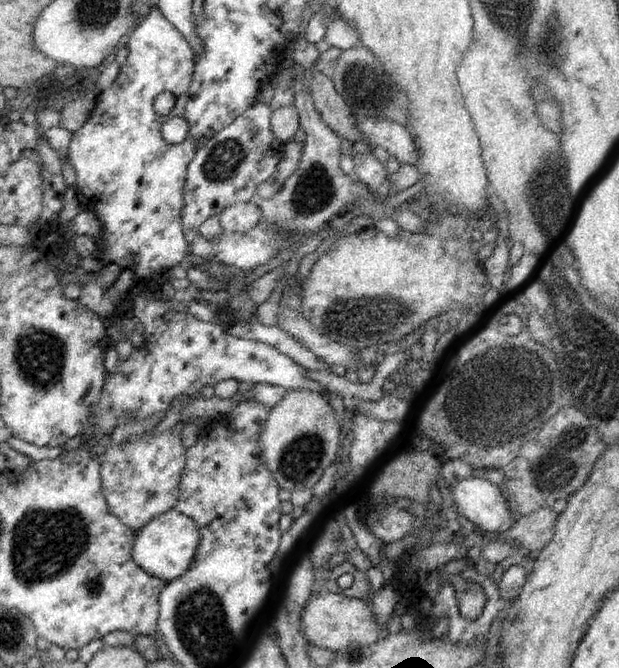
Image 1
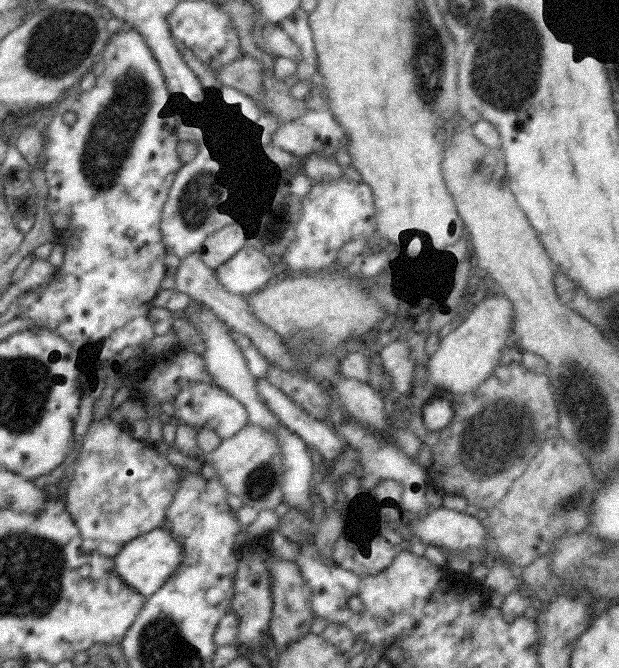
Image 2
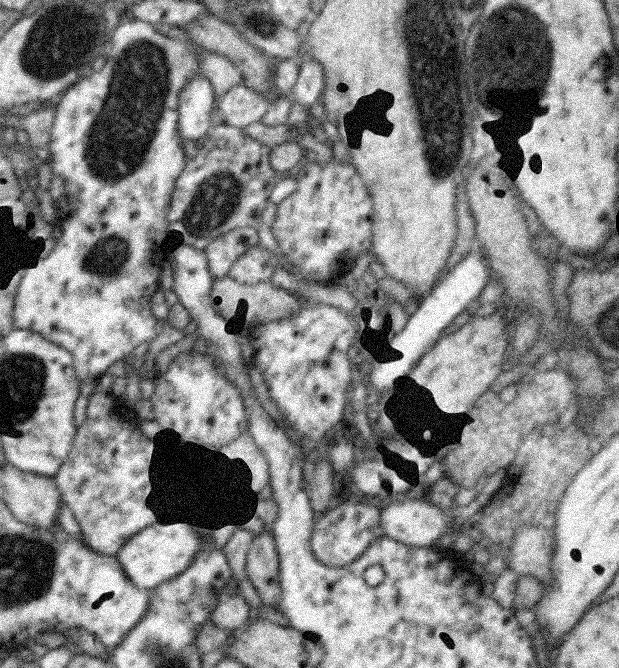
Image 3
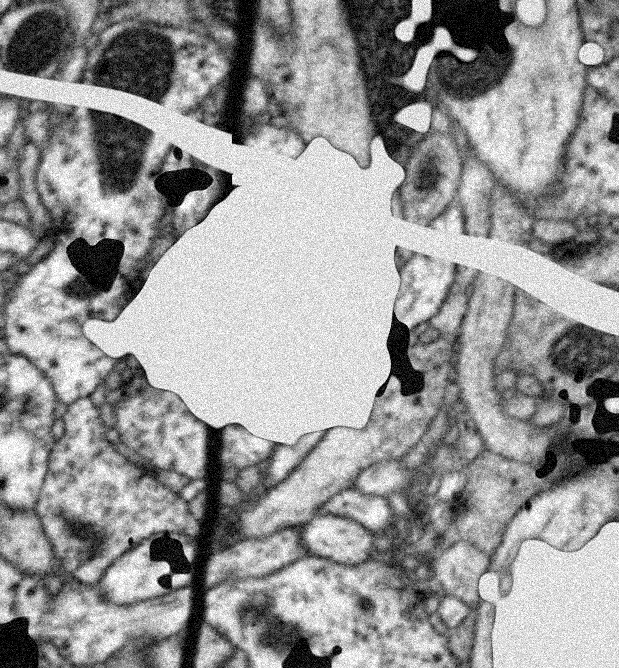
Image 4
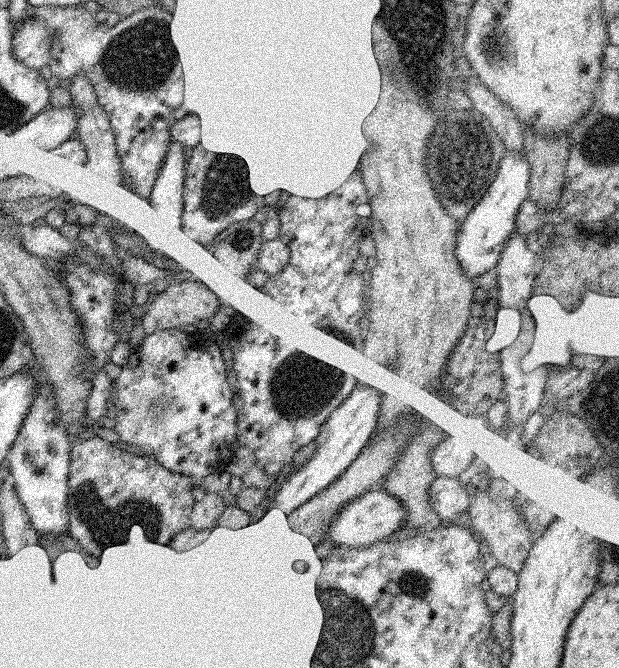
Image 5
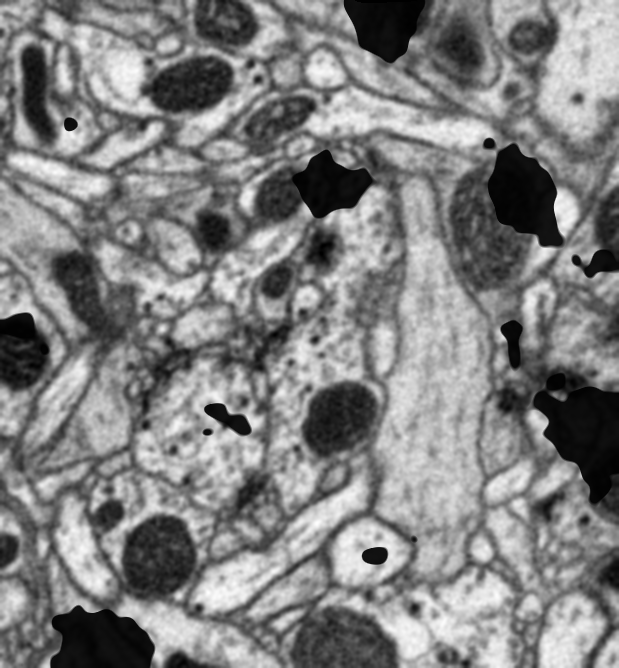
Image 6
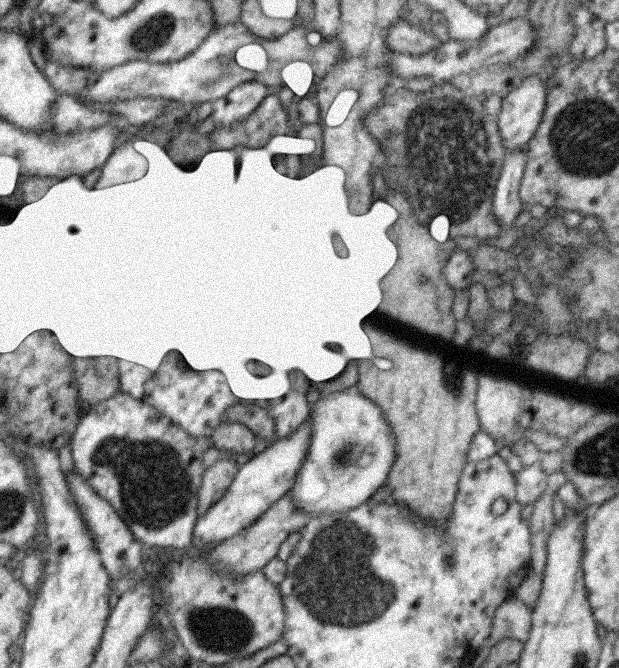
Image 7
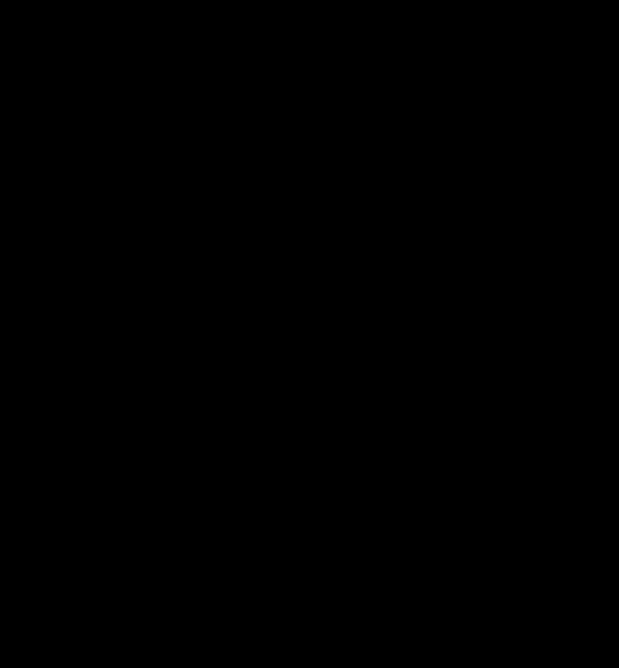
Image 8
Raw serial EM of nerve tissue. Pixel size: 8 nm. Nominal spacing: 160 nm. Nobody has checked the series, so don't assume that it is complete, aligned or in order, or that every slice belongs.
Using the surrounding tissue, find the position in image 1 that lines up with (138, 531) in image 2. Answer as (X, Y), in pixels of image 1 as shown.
(169, 509)

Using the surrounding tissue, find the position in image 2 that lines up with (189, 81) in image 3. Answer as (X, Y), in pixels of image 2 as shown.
(182, 86)

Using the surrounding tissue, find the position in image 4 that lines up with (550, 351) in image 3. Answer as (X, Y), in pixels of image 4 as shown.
(500, 376)

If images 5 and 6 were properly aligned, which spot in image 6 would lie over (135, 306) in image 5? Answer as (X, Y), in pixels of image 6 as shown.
(176, 328)

